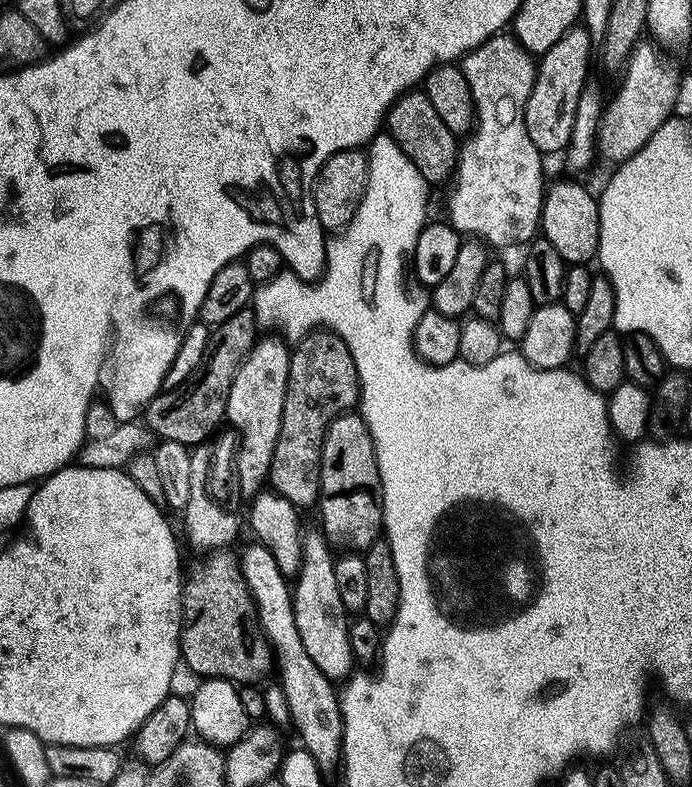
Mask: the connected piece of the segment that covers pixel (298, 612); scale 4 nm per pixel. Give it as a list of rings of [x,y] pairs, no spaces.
[[[305,531],[303,537],[304,557],[291,589],[294,622],[298,626],[302,646],[306,646],[306,654],[310,654],[314,666],[318,666],[318,670],[322,670],[328,680],[340,682],[353,671],[354,657],[348,637],[350,616],[342,606],[342,598],[338,594],[334,578],[334,552],[325,540],[323,531]]]

